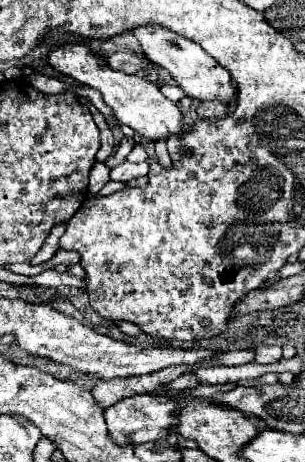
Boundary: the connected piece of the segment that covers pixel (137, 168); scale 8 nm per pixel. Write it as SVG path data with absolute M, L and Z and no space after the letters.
M123 161L123 163L119 163L119 165L115 165L111 169L111 179L113 181L131 181L135 177L147 175L147 171L149 171L147 163L129 163L129 161Z

